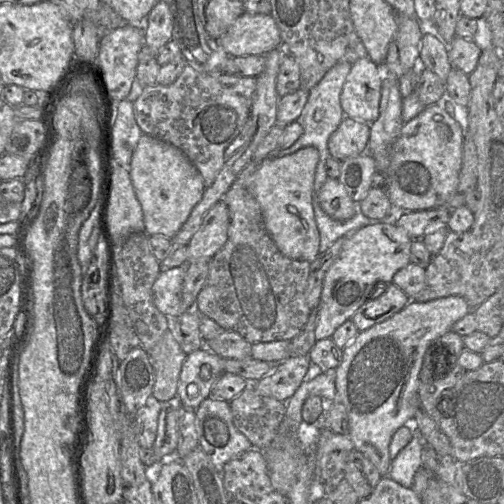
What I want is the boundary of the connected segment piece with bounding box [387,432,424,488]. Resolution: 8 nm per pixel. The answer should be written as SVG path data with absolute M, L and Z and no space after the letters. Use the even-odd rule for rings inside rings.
M415 432L412 436L411 441L398 453L398 455L394 459L392 459L387 475L403 487L411 487L413 484L414 475L422 465L423 444L424 443L422 441L420 433Z

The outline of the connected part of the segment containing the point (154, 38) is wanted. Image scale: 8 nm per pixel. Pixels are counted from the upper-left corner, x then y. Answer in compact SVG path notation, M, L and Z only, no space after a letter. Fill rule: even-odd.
M158 1L146 17L146 30L144 46L153 54L172 38L172 16L168 5L164 1Z

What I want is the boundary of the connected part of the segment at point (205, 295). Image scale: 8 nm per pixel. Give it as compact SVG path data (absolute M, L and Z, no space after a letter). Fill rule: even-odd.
M261 162L249 163L241 171L241 173L238 175L237 179L234 181L230 189L224 194L222 198L222 201L226 203L229 210L230 222L227 231L227 241L223 245L223 247L209 260L208 276L206 283L196 298L197 312L212 319L218 325L220 325L224 330L237 332L251 344L281 341L281 340L288 340L288 341L292 340L302 332L312 311L308 307L305 297L311 264L307 261L290 259L284 256L279 251L279 249L277 248L276 244L274 243L273 239L271 238L271 236L269 235L264 226L261 208L252 195L252 177L255 174L256 170L258 169L260 163Z

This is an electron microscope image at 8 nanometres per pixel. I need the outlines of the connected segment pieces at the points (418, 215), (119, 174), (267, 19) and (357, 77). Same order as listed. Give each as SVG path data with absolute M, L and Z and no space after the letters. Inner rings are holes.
M443 208L405 212L395 224L404 228L413 240L421 240L426 234L447 227L450 215L451 212Z
M112 158L111 192L107 223L114 243L133 233L145 232L141 205L136 197L128 169Z
M244 12L228 28L226 33L216 39L218 44L230 56L266 55L282 47L279 28L270 14Z
M369 57L351 64L340 94L345 116L366 123L374 122L379 116L381 85L381 68Z

